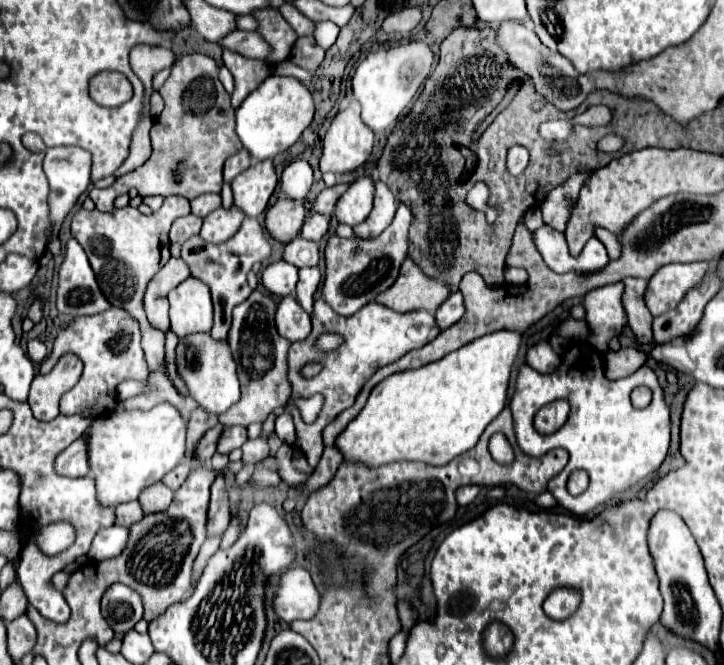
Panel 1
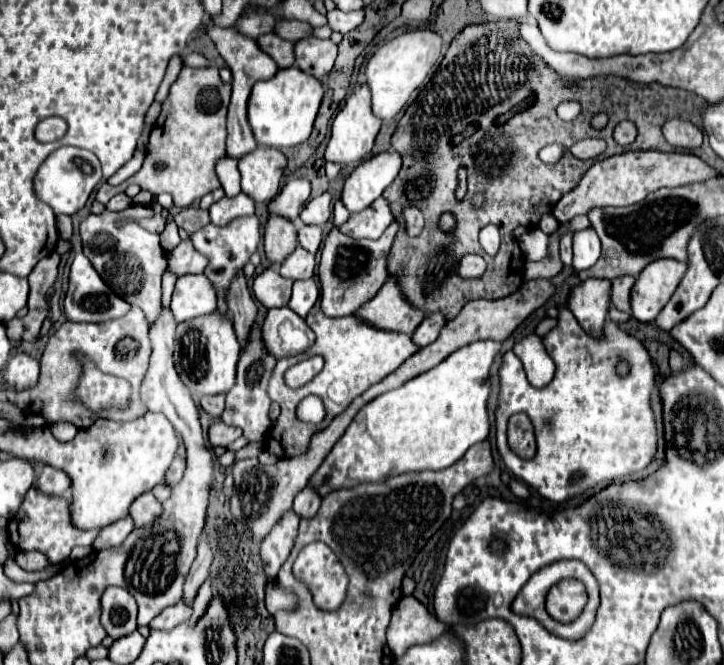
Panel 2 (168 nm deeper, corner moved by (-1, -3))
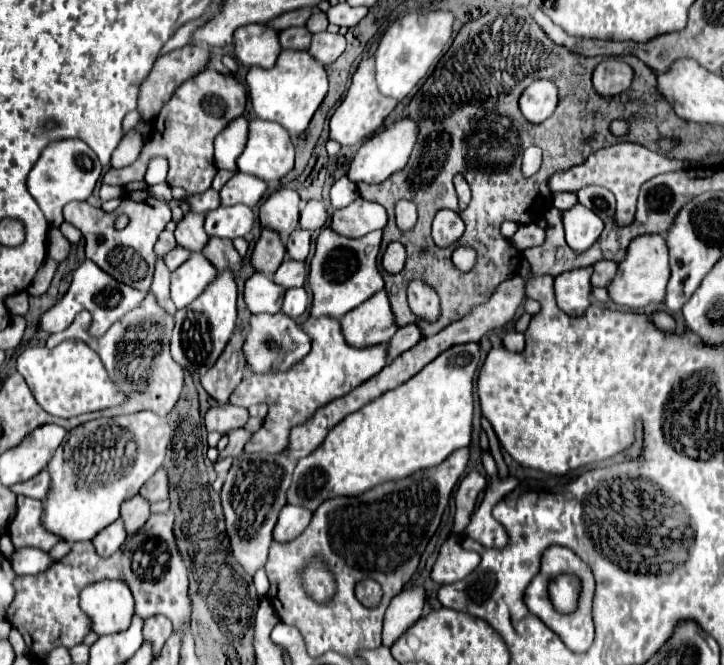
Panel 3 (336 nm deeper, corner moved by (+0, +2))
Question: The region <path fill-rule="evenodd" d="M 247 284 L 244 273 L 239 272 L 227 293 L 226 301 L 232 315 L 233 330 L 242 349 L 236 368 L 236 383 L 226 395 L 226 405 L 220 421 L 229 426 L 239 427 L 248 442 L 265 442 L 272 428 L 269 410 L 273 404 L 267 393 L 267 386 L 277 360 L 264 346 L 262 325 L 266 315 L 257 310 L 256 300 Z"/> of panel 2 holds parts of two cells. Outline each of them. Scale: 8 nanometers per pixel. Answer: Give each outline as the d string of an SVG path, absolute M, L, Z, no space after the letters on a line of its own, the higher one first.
M239 272L227 293L227 305L232 315L233 330L240 345L245 345L255 322L258 307L248 288L244 273Z
M261 311L256 314L250 335L239 354L235 386L226 395L225 409L220 417L220 421L226 425L239 427L248 442L265 442L268 432L272 428L269 410L273 402L267 393L267 386L273 375L273 370L275 370L277 360L275 355L264 346L262 325L265 316Z

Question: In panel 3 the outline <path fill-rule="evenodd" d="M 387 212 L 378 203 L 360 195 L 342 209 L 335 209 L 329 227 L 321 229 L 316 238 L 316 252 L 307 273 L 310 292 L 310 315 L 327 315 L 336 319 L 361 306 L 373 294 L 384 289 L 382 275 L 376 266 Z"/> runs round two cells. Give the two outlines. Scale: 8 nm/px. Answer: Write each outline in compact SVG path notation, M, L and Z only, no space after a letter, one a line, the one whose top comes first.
M360 195L342 209L335 209L329 228L346 238L361 238L369 232L383 230L387 212L378 203L365 200Z
M331 228L321 229L316 238L316 252L310 260L307 273L308 292L310 292L310 315L327 315L336 319L361 306L373 294L384 289L382 275L376 266L383 230L369 232L361 238L346 238Z

